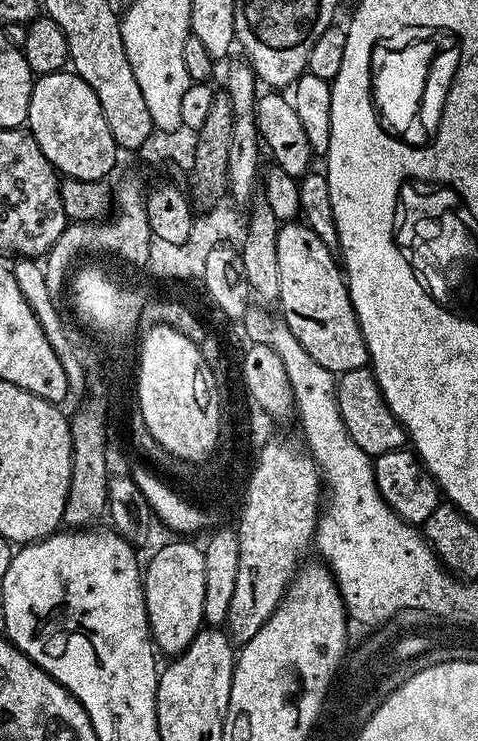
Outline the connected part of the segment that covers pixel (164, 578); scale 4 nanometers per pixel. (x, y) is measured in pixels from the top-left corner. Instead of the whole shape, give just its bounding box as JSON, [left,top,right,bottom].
[142,544,204,654]

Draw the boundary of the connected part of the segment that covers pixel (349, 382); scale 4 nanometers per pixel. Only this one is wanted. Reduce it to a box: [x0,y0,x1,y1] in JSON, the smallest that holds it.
[336,367,406,458]

